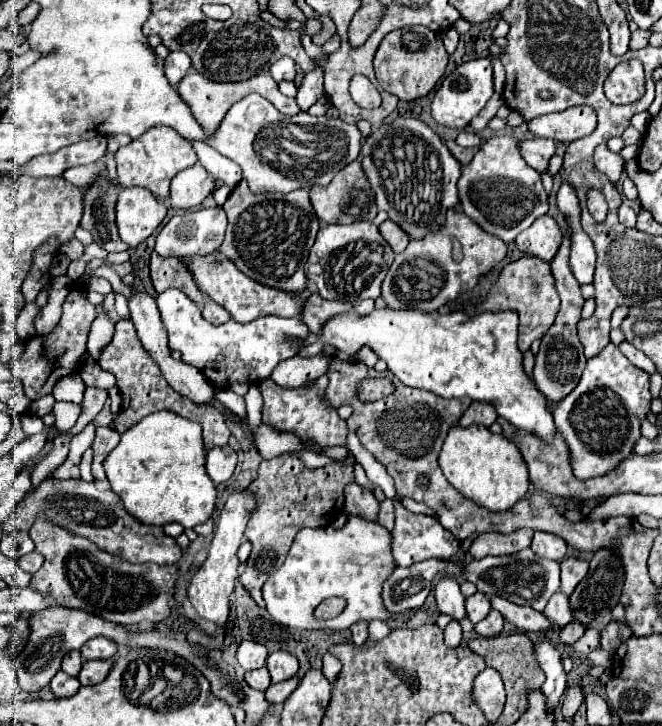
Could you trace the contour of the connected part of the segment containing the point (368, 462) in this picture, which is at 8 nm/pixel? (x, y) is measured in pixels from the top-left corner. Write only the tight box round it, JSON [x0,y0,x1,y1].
[346,433,400,499]

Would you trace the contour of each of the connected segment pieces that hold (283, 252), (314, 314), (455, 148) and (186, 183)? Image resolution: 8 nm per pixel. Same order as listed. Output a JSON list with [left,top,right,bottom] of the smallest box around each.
[[218,179,318,295],[300,293,352,333],[446,141,478,165],[170,165,216,209]]

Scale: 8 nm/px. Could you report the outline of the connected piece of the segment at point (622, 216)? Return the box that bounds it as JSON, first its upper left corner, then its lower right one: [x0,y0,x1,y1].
[618,203,636,225]

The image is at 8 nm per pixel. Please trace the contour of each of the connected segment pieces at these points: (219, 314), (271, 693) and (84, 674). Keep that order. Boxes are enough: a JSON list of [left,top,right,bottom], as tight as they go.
[[202,301,230,325],[266,677,298,703],[78,661,112,685]]

